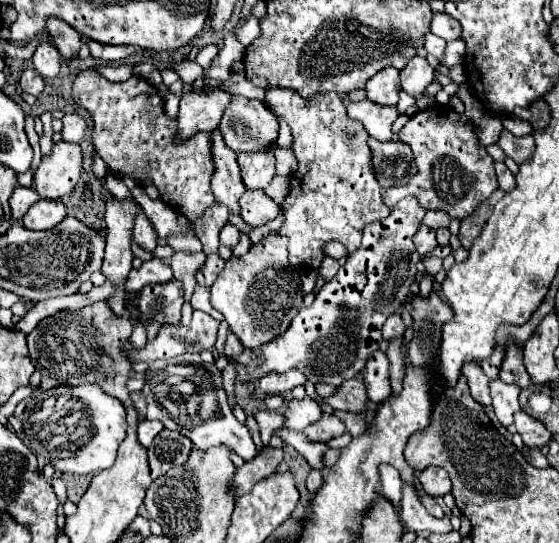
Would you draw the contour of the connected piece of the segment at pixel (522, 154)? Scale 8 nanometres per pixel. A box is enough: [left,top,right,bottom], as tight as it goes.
[497,130,535,164]

